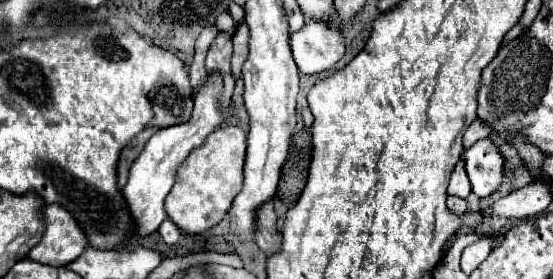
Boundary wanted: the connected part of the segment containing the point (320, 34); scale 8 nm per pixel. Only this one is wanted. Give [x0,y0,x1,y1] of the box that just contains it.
[290,20,344,76]

